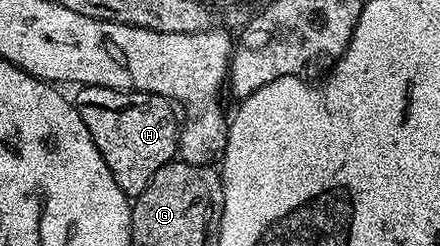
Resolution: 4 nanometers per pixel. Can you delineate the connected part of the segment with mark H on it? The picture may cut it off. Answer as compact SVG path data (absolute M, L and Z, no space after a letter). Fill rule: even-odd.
M88 84L76 87L74 92L73 103L79 109L81 122L85 122L85 130L89 130L97 150L101 150L113 182L129 198L139 196L153 174L176 159L181 124L178 119L175 121L172 101L152 92L126 92Z

